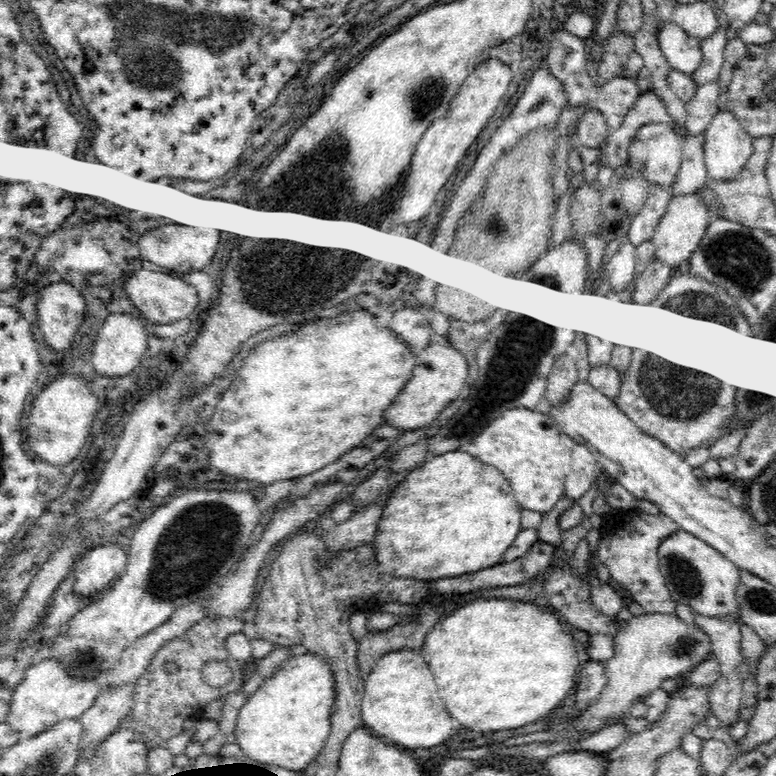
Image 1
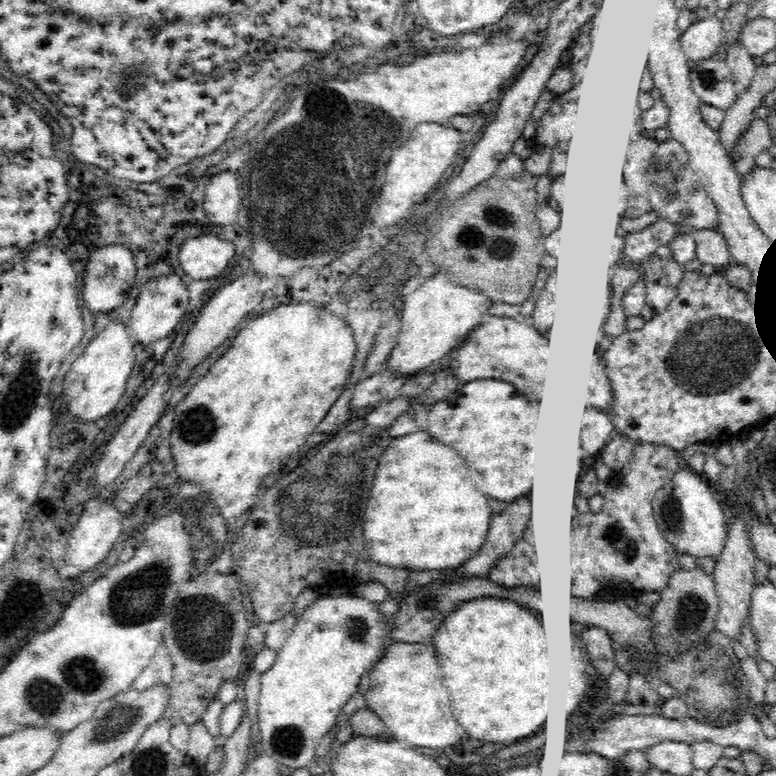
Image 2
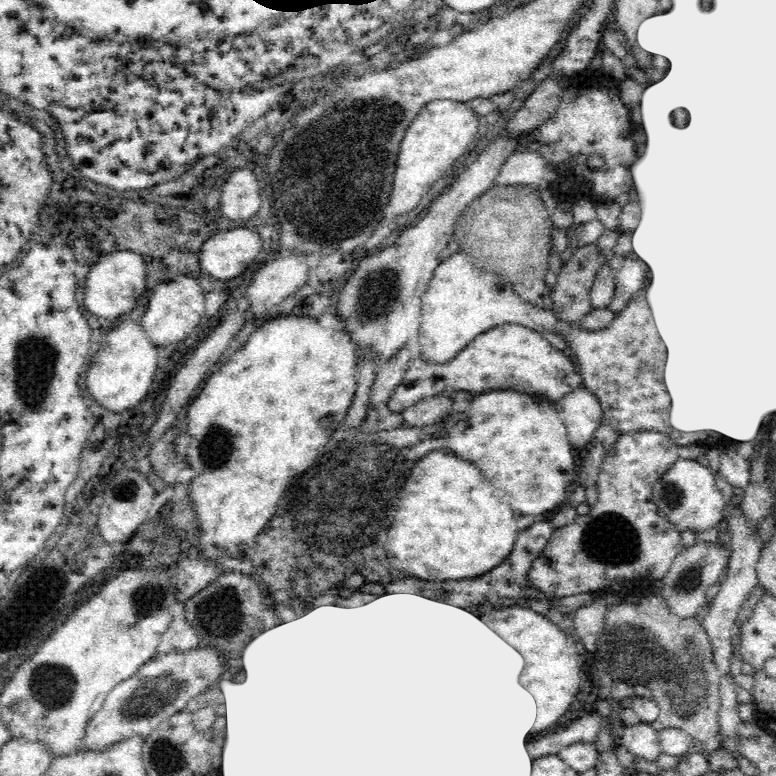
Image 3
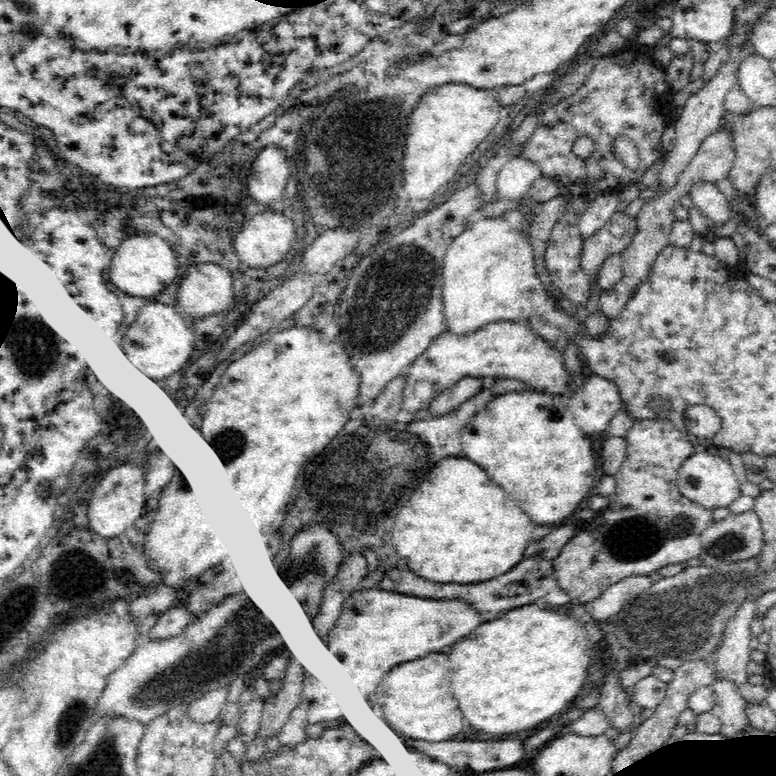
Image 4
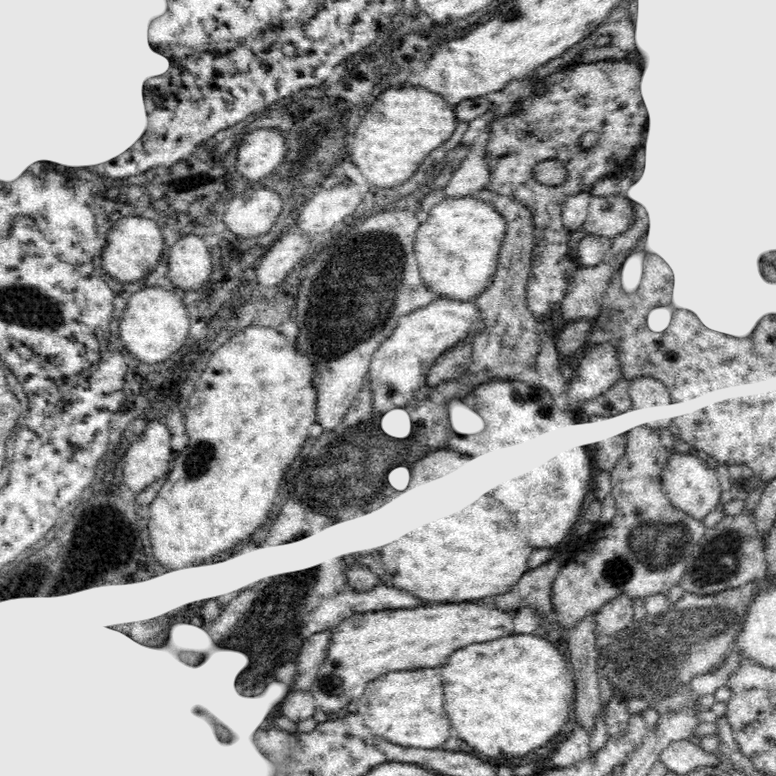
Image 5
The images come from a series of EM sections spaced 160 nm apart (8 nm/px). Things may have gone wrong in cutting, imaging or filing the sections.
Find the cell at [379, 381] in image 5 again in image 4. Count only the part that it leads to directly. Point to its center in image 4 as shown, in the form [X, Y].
[499, 349]

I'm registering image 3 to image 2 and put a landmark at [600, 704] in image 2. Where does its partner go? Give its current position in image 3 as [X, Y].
[588, 698]

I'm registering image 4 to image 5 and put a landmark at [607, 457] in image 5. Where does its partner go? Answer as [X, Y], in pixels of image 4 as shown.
[614, 446]

